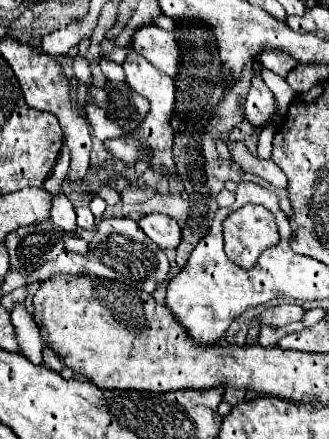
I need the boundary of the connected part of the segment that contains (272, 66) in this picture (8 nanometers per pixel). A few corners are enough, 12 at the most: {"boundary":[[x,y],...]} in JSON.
{"boundary":[[262,52],[264,68],[286,76],[294,68],[288,52]]}

